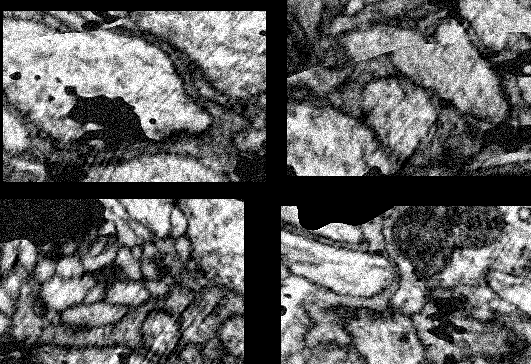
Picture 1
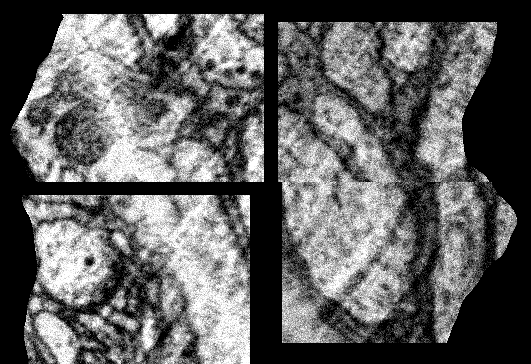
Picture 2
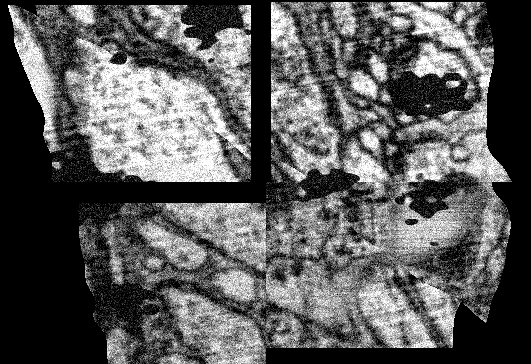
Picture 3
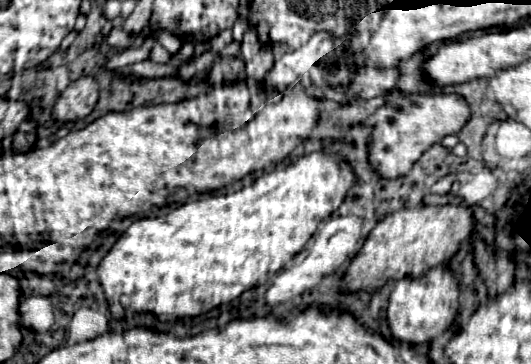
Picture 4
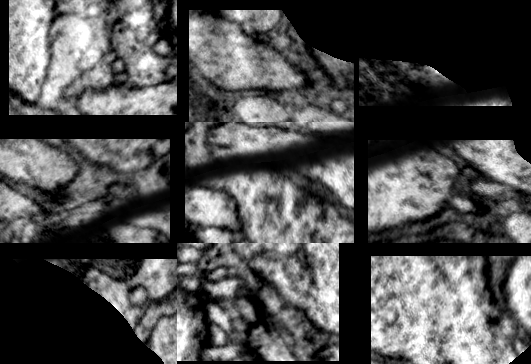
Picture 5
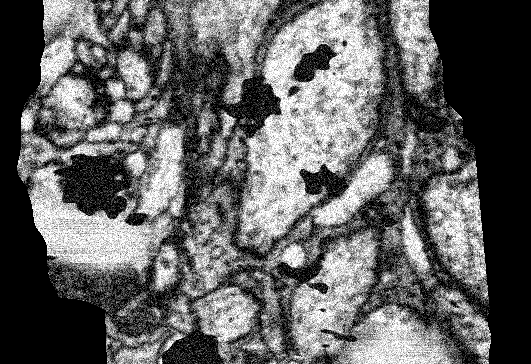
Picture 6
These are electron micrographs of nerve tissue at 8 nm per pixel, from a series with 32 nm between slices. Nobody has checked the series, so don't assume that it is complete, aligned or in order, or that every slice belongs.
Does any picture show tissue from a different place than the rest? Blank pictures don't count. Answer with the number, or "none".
none

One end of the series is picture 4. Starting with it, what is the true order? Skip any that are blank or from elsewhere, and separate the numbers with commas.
4, 2, 5, 3, 1, 6

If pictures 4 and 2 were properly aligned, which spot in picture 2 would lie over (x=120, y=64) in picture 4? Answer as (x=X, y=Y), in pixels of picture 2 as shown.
(x=142, y=348)

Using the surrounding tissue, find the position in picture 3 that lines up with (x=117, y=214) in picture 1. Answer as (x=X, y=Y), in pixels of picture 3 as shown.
(x=415, y=12)

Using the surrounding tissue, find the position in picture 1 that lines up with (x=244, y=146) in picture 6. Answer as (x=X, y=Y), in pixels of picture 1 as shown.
(x=23, y=20)

